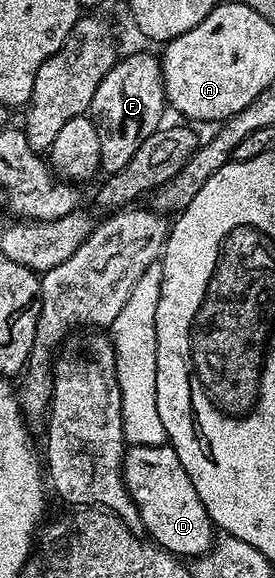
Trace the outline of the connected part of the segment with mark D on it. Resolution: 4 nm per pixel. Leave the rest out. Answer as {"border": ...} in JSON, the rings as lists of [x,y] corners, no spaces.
{"border":[[[169,443],[127,447],[122,477],[136,510],[140,510],[146,536],[158,547],[179,558],[197,558],[214,547],[214,523],[208,510],[204,510],[204,502],[200,502],[200,494],[196,494],[196,486],[192,486],[192,478],[188,478],[188,470],[180,466],[180,458],[176,458],[176,450]]]}

